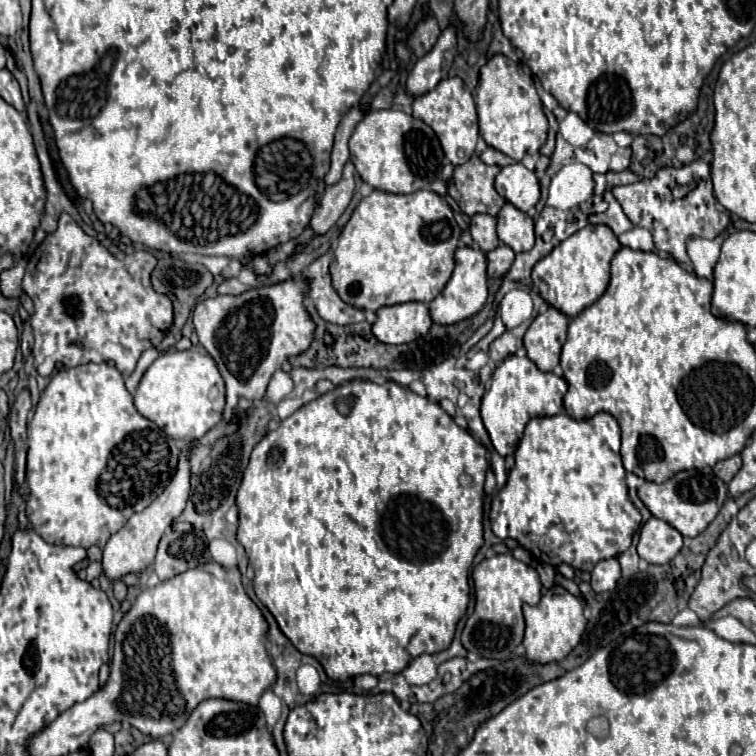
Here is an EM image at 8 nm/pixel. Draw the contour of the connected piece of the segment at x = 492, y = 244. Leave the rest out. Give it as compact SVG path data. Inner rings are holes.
M476 213L470 221L470 233L474 243L482 249L482 251L492 251L498 247L498 235L496 235L496 217L492 215L482 215Z

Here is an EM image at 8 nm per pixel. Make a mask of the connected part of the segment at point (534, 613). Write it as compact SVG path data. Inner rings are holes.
M560 585L548 589L548 593L540 599L538 605L534 607L526 605L524 619L526 619L526 635L524 635L526 657L538 663L550 663L550 661L564 659L578 645L586 629L586 623L588 623L584 617L584 605L580 603L580 599L568 593Z

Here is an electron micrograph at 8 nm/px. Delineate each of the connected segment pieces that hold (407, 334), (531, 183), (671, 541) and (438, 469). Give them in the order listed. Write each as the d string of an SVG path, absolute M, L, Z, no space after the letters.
M420 301L382 307L376 315L378 319L372 331L382 343L390 345L412 343L418 337L424 337L432 327L428 305Z
M522 163L502 167L502 171L496 177L496 191L520 211L528 211L540 199L538 177Z
M650 517L640 529L638 555L648 563L670 563L682 549L682 535L666 521Z
M370 381L342 383L324 397L304 405L280 427L266 433L266 437L254 447L250 463L244 471L242 485L238 489L236 505L240 509L238 541L246 549L250 565L254 569L256 597L270 609L278 621L282 633L294 643L294 647L320 661L326 675L336 681L346 681L364 673L382 677L404 671L404 667L422 653L438 653L446 649L454 637L458 621L466 615L470 603L468 573L474 555L482 547L482 517L484 517L484 475L488 471L488 451L466 429L458 427L454 419L436 403L426 397L414 395L410 389L396 385L376 385Z

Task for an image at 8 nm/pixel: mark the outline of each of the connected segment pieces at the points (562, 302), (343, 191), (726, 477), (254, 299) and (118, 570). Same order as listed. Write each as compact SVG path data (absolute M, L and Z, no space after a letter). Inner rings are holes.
M588 225L566 241L558 243L558 247L554 247L550 255L534 265L532 283L548 305L556 307L560 313L572 319L586 307L590 307L606 291L610 281L610 261L618 249L620 243L610 227Z
M348 161L344 165L342 179L334 187L326 187L320 205L314 209L310 225L316 231L316 235L326 233L338 221L338 217L346 211L346 207L354 195L354 187L356 187L354 165Z
M734 455L734 457L730 457L730 459L718 461L718 463L714 465L714 473L716 473L724 483L730 483L732 477L740 471L740 467L742 467L742 459L740 459L740 455Z
M292 277L292 279L276 283L276 285L252 287L248 291L244 291L242 295L218 295L214 299L206 299L206 301L196 305L196 309L194 309L194 329L198 333L198 339L200 339L202 347L216 361L216 365L218 365L224 381L226 381L224 417L228 419L226 425L216 425L208 435L202 437L202 441L212 443L218 437L228 435L230 431L234 431L236 421L240 419L240 415L234 413L234 407L236 407L238 399L240 397L246 397L250 401L262 399L264 393L266 393L268 381L272 379L274 371L282 367L284 359L294 357L294 355L306 351L306 347L310 347L312 333L314 333L314 321L310 319L308 311L302 305L304 297L306 297L306 283L302 283L302 279L298 279L298 277Z
M182 455L178 461L178 471L172 477L172 481L168 483L168 487L164 489L164 493L150 507L146 507L146 511L134 513L130 517L130 521L126 523L126 527L122 527L118 533L114 533L108 539L108 543L104 545L104 549L102 549L102 571L110 581L120 581L128 573L138 575L148 565L152 565L160 537L164 535L166 527L184 511L188 489L190 489L190 465L188 465L188 459Z

